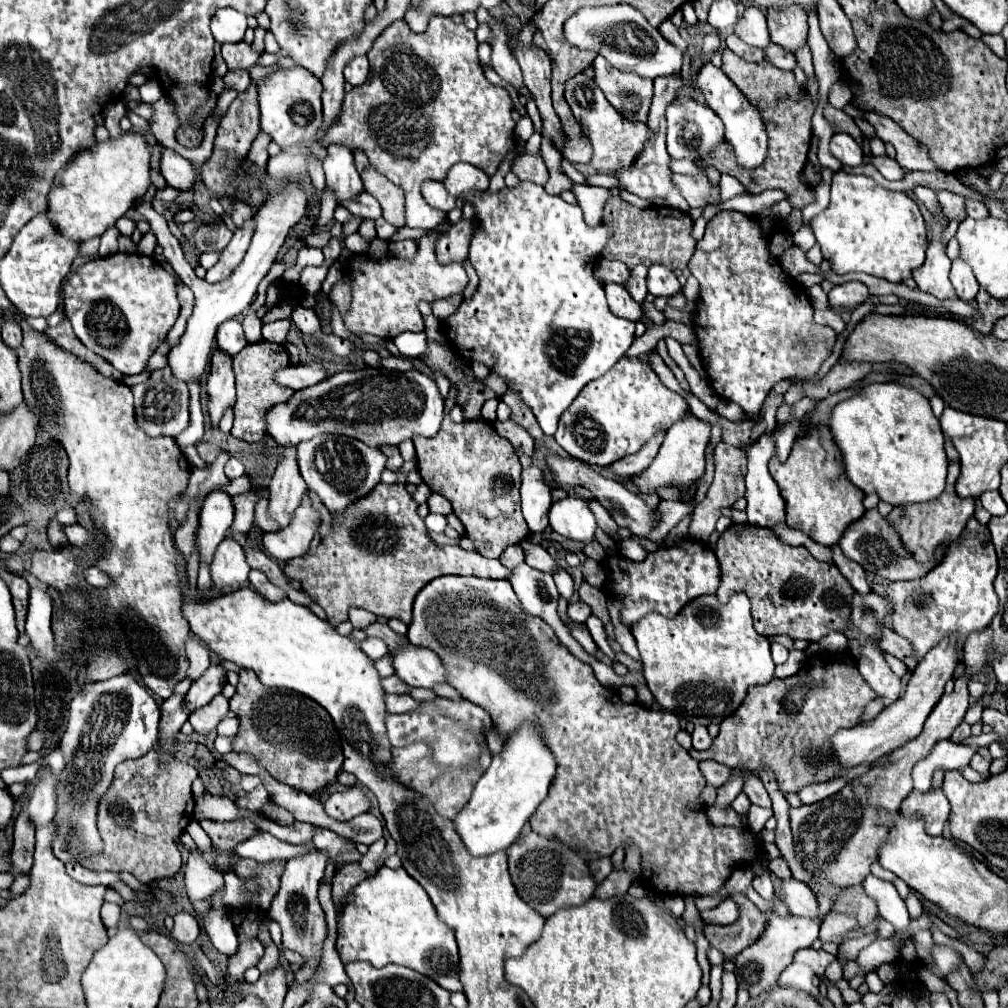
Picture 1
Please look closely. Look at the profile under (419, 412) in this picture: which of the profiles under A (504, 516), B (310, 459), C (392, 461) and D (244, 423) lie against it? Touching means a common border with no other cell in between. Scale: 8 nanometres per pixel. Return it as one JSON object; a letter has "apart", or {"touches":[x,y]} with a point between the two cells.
{"A":{"touches":[437,430]},"B":{"touches":[341,435]},"C":{"touches":[389,446]},"D":{"touches":[272,407]}}

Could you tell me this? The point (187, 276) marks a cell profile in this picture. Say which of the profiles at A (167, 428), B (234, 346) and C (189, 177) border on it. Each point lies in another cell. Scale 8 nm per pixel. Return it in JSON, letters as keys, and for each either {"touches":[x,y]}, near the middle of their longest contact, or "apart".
{"A":{"touches":[176,375]},"B":{"touches":[217,328]},"C":"apart"}

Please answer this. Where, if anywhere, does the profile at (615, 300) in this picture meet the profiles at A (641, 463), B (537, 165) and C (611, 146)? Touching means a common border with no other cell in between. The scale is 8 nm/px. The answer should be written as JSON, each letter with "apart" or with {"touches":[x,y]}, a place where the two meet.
{"A":"apart","B":"apart","C":"apart"}

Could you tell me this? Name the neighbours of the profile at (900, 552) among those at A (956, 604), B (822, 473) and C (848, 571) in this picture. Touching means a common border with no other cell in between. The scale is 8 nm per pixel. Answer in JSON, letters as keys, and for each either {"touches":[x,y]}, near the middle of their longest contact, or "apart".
{"A":{"touches":[923,574]},"B":{"touches":[851,523]},"C":{"touches":[852,559]}}

